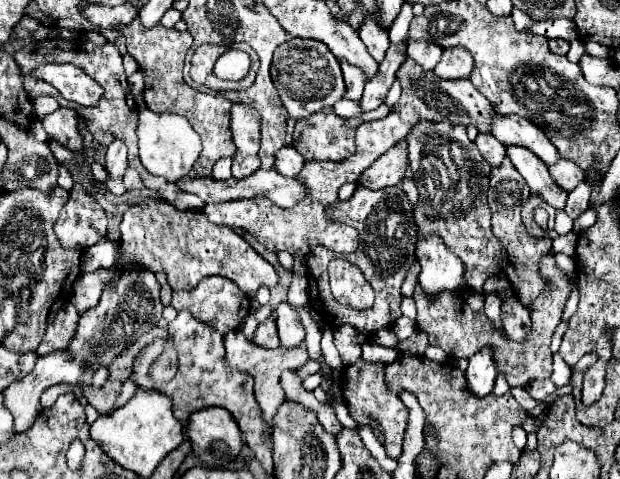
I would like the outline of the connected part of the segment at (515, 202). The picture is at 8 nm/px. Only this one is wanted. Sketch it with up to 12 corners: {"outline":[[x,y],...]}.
{"outline":[[507,158],[491,170],[487,198],[503,273],[521,304],[549,286],[539,258],[551,239],[529,236],[521,206],[531,192]]}

